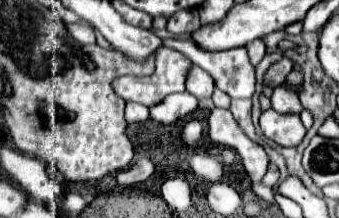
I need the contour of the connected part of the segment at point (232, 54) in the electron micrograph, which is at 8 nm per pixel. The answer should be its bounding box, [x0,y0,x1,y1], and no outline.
[163,37,255,99]

